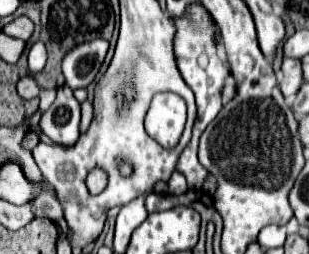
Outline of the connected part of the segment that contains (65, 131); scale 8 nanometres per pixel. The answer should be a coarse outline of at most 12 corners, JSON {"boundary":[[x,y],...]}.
{"boundary":[[65,85],[41,115],[41,129],[63,145],[79,139],[81,105]]}

